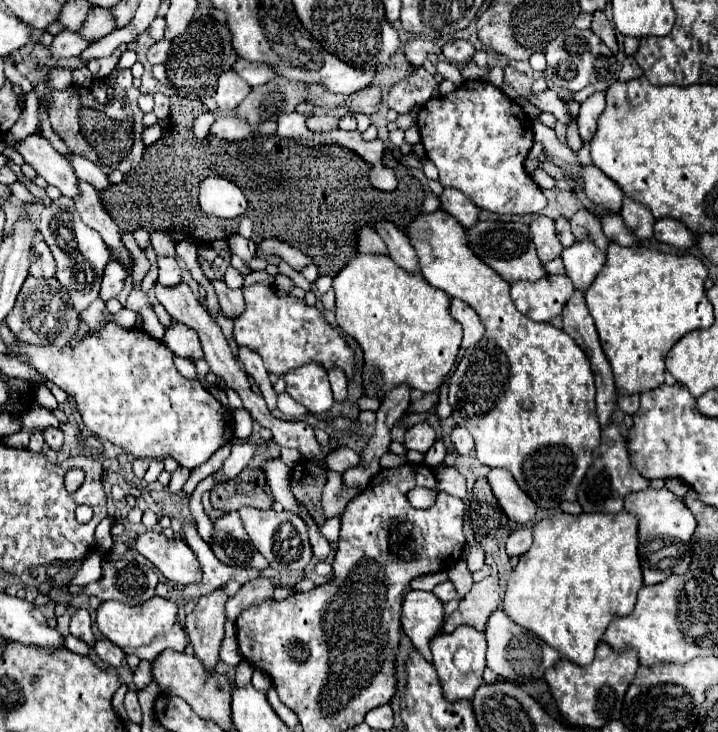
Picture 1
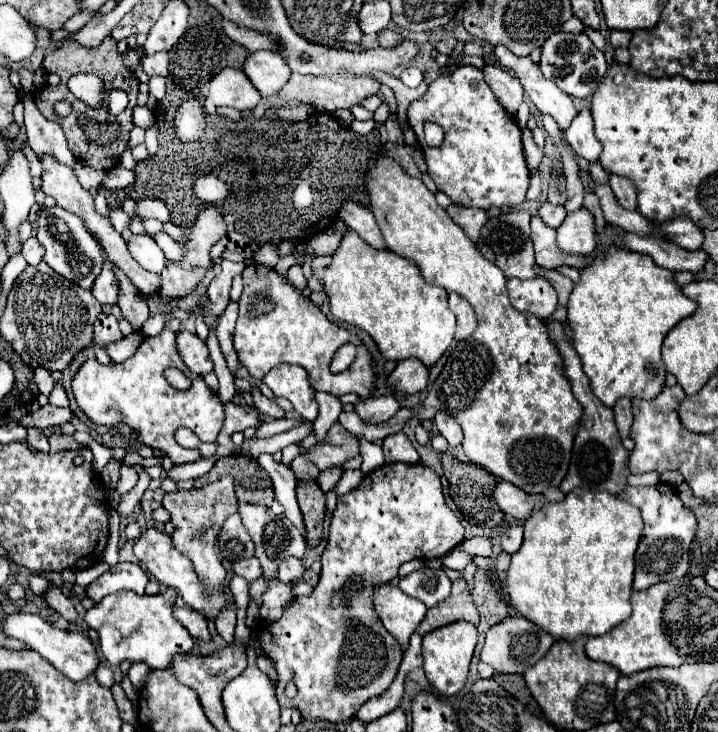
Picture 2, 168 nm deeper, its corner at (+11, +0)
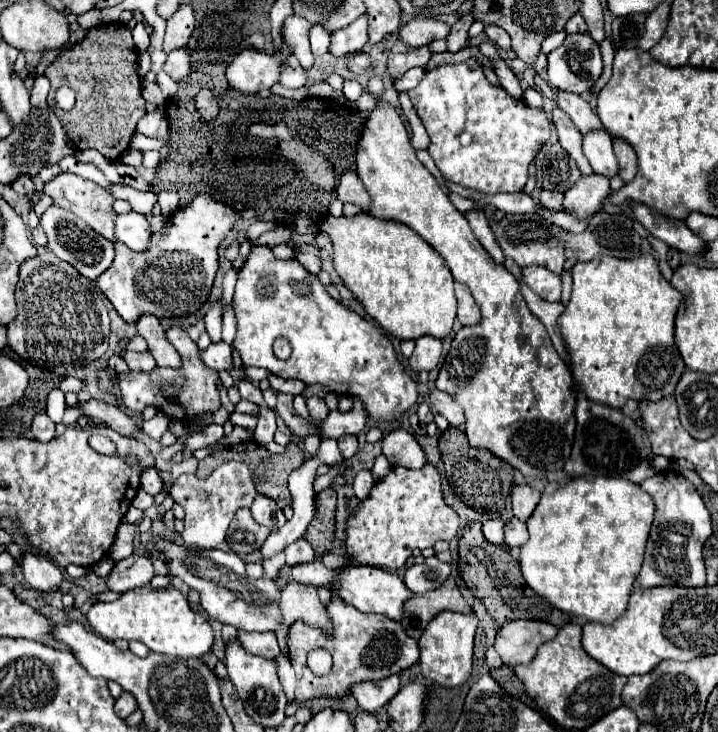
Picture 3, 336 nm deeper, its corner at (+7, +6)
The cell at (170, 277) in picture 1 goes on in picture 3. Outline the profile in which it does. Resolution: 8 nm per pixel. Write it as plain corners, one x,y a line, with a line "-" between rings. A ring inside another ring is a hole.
129,212
125,216
117,216
115,236
119,242
129,246
135,252
143,252
149,248
151,226
149,220
137,212

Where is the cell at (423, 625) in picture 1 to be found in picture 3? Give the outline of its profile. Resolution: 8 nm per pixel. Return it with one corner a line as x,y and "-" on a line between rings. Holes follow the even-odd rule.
311,562
311,564
299,564
291,568
291,578
301,582
301,584
313,584
313,586
327,586
331,590
337,590
341,598
349,604
353,604
361,612
373,612
373,614
383,614
395,622
401,622
405,614
405,602
413,598
413,592
407,590
405,582
383,568
373,568
373,566
351,566
345,570
329,570
321,562

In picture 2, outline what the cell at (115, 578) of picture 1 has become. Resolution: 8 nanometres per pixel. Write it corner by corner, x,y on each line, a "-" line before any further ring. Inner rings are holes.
119,562
111,566
107,574
101,574
93,584
87,586
87,596
95,602
101,602
105,596
119,590
133,590
137,594
145,594
147,582
149,576
139,564

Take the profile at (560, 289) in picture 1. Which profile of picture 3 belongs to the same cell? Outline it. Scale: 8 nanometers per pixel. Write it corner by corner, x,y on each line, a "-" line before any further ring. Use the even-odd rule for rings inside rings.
527,266
523,268
523,282
543,300
559,302
561,300
561,278
549,272
543,266

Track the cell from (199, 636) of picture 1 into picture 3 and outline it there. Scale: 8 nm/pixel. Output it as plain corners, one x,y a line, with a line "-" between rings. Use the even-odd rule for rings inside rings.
225,462
223,466
215,468
207,480
199,480
197,476
187,476
187,474
179,476
175,480
175,484
169,488
169,496
173,498
173,502
181,504
183,510
185,510
185,530
181,532
183,542
189,540
189,544
195,544
197,548
207,548
207,550
217,548
221,544
221,540
225,540
229,522
235,516
237,508
249,508
255,494
257,492
255,492
253,480
251,480
251,470
243,462

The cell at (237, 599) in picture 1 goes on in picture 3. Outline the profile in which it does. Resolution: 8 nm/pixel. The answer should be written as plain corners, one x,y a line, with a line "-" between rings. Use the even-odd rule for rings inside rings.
303,538
295,541
289,545
285,551
285,563
289,566
297,566
301,562
313,562
315,560
315,554
313,554
313,548
309,542
305,542

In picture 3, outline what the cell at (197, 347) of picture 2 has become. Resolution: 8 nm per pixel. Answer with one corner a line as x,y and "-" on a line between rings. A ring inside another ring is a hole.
225,342
219,344
211,344
205,350
199,350
201,362
213,370
227,370
231,368
231,346

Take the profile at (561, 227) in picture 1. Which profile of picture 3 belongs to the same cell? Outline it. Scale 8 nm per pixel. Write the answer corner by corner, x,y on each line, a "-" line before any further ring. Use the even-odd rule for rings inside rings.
543,190
539,202
541,202
541,206
545,206
545,208
561,210
561,206
563,206
563,194
561,194
561,192
547,192
547,190

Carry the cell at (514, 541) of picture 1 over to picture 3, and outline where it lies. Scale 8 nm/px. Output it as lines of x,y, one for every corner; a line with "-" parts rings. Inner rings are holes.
511,518
507,524
505,524
505,544
507,546
523,546
527,542
529,534
527,534
527,524
517,520
517,518

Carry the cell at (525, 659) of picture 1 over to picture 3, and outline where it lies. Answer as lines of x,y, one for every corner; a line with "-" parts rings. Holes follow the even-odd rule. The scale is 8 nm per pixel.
513,620
495,636
495,652
501,656
503,664
517,666
529,664
539,646
553,640
557,636
557,626
539,620

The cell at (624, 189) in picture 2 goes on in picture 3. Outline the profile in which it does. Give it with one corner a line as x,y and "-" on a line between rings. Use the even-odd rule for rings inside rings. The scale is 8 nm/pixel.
617,138
613,140
613,150
615,150
617,162
619,162
619,176
627,184
637,174
637,156
629,144
625,144
623,140
617,140

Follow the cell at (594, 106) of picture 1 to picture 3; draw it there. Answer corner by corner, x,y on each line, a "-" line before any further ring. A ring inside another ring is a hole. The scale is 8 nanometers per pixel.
593,130
583,134
583,152
597,174
607,178
617,174
617,158
613,154
613,140
605,130

